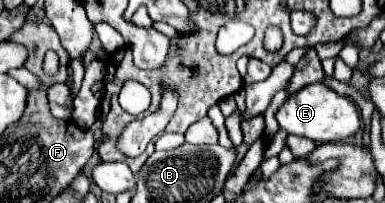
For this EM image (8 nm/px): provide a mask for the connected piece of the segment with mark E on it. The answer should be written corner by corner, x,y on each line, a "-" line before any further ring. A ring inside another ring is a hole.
308,84
302,90
290,94
284,104
276,112
276,120
282,130
288,134
312,138
318,144
326,142
340,142
352,136
360,128
360,116
354,102
346,96
336,94
334,90
326,88
324,84

